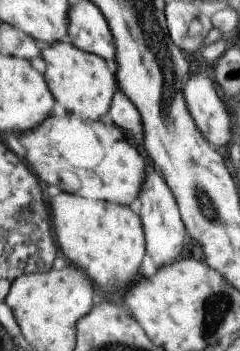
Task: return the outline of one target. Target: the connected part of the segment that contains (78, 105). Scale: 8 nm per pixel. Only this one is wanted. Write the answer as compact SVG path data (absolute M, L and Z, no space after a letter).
M67 42L43 45L41 56L47 68L44 76L58 104L62 104L82 120L98 120L108 114L116 82L114 76L108 72L106 59Z

